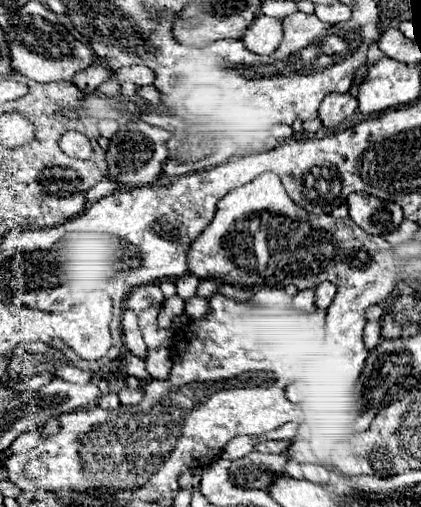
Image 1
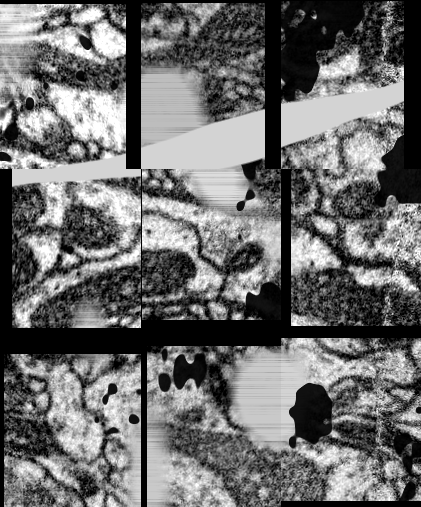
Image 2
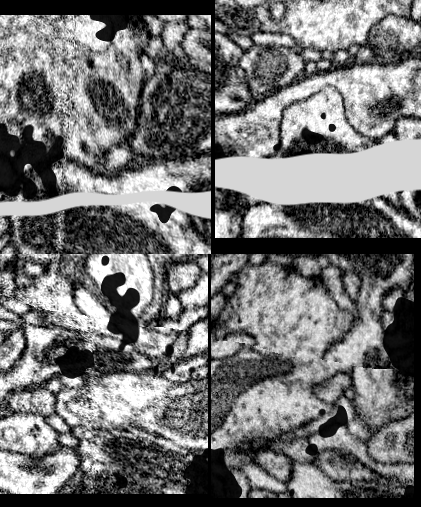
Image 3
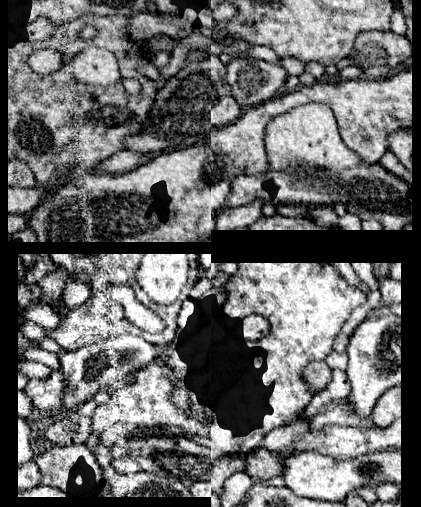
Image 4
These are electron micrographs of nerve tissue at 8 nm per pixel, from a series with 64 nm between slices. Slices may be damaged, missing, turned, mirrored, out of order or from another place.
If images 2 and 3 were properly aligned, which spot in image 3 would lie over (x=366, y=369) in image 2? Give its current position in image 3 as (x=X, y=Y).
(x=66, y=261)

